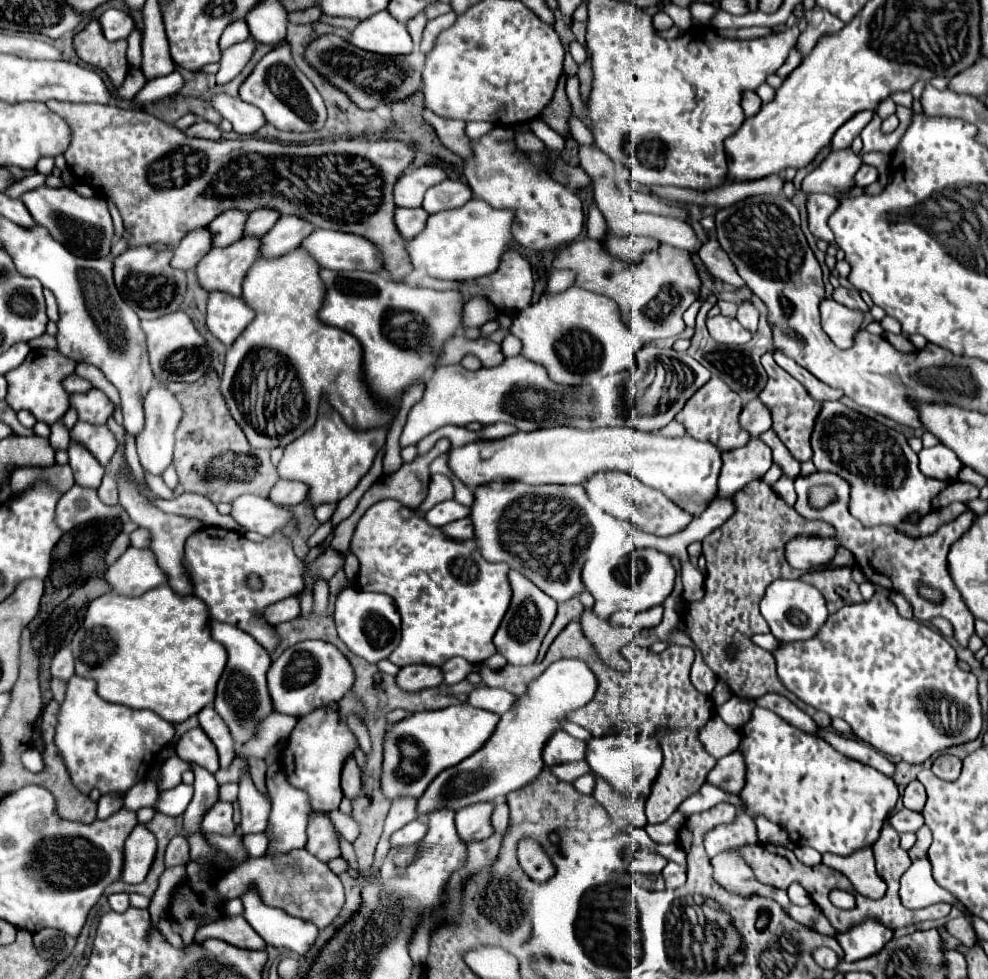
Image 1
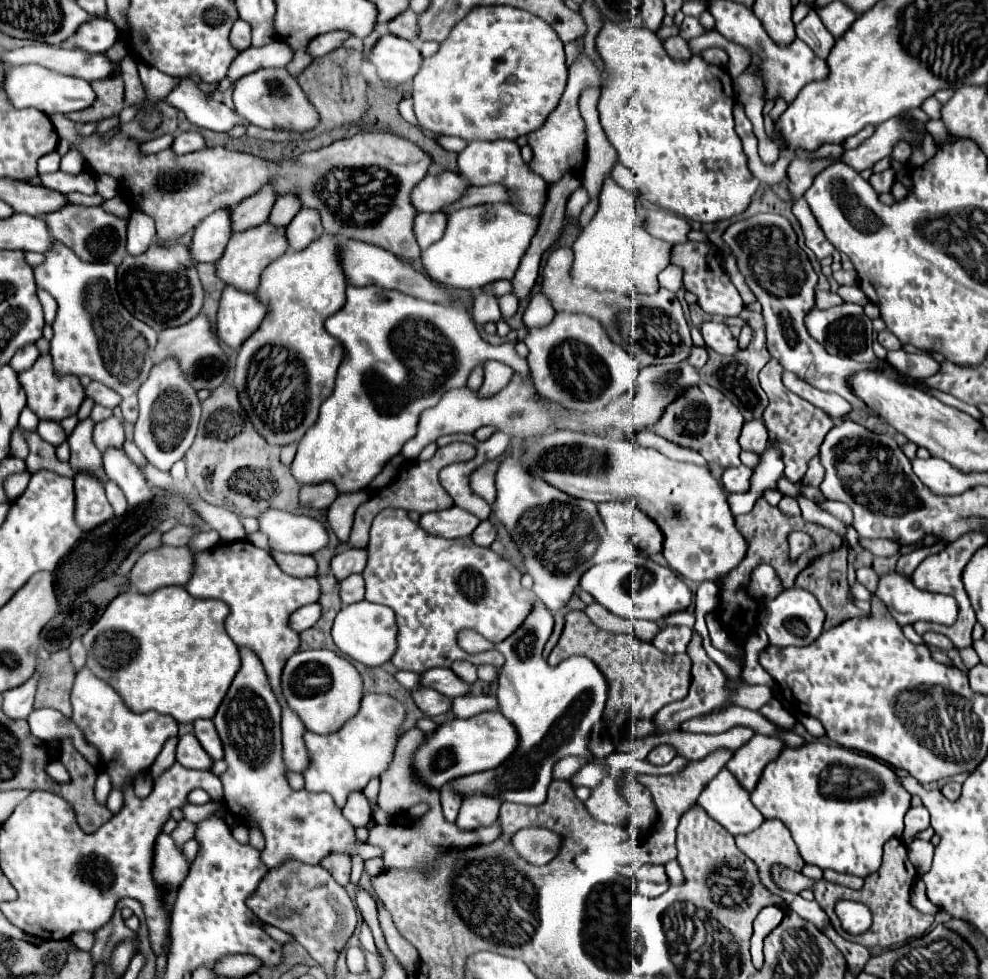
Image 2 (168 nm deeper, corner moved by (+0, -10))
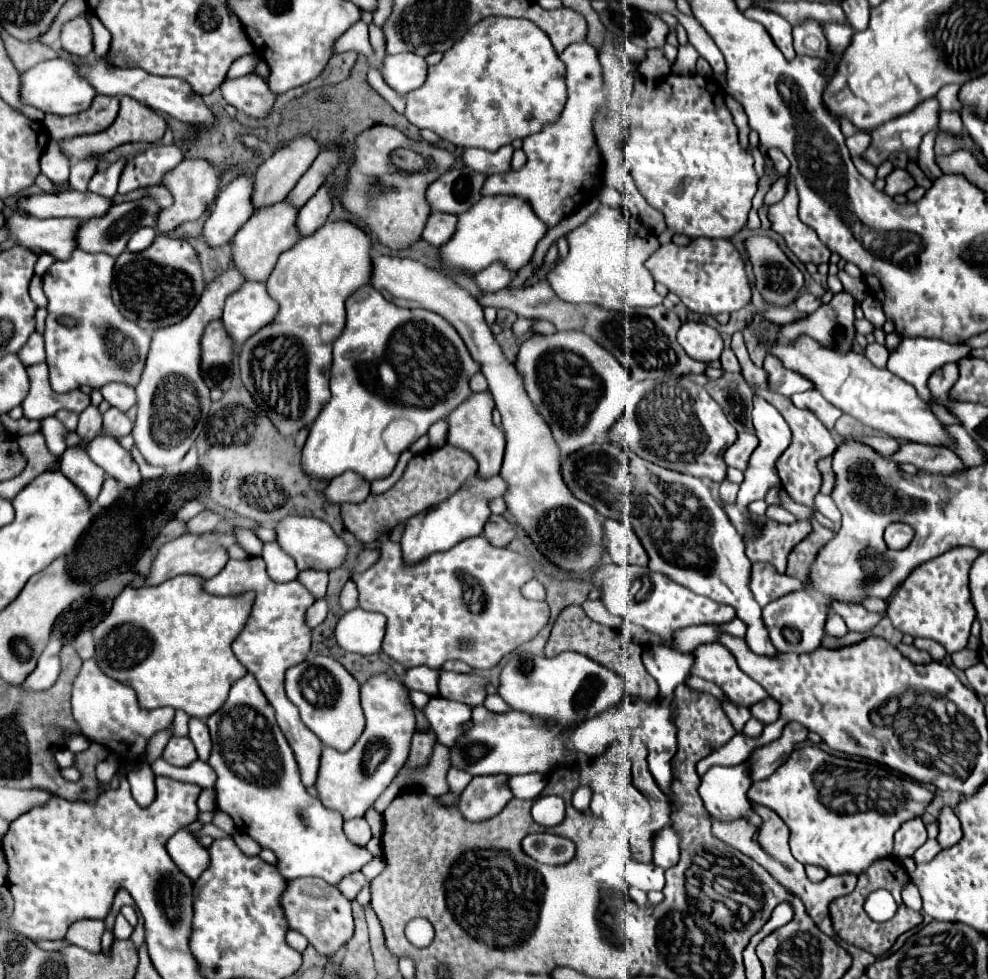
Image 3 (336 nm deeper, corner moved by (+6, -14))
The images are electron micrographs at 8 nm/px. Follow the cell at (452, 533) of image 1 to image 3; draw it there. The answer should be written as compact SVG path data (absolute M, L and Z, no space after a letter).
M504 517L488 519L488 523L484 525L484 533L482 533L482 537L486 537L488 543L494 547L506 547L514 539L514 535L516 535L514 525L506 521Z

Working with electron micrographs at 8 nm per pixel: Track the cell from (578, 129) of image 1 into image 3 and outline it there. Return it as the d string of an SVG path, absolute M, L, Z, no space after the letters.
M600 205L584 225L568 233L568 245L568 257L560 259L548 273L548 281L560 299L568 303L596 303L614 311L662 303L654 289L654 279L644 265L656 247L660 247L658 237L622 209Z

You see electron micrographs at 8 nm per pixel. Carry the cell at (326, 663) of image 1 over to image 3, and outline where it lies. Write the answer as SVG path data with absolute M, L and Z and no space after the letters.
M308 655L302 663L286 671L286 695L300 709L304 725L322 739L324 745L346 751L364 731L358 681L332 657Z

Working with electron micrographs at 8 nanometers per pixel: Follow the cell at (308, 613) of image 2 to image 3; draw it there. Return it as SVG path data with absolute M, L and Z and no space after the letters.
M318 599L314 605L310 605L308 607L308 611L306 611L306 625L308 627L318 627L324 619L326 619L326 613L328 613L328 605L326 605L326 601L324 599Z

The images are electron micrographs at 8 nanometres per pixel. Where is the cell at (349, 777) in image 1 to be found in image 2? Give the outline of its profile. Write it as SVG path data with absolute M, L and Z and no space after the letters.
M352 793L342 813L354 827L366 827L366 823L370 823L370 805L364 793Z

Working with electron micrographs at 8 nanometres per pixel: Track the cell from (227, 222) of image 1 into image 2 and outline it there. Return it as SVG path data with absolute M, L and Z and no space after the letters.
M266 183L266 187L262 187L262 191L258 191L258 195L244 199L242 203L238 203L238 207L232 209L232 219L234 219L232 229L246 231L250 227L256 227L256 225L268 221L274 201L276 201L274 183Z

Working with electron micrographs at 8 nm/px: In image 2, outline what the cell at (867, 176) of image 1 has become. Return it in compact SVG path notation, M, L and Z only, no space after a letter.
M886 169L882 173L874 173L870 183L874 183L872 187L880 193L880 195L888 195L892 185L894 185L894 169Z

